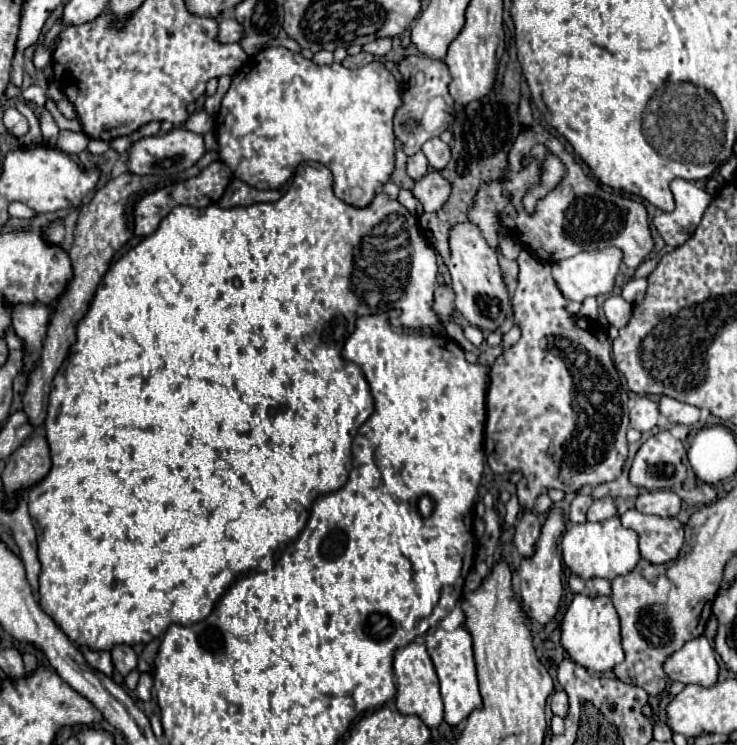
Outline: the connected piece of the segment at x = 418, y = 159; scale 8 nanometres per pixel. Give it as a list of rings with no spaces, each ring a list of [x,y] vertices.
[[[418,151],[418,153],[412,155],[412,157],[408,157],[408,175],[410,175],[414,181],[418,181],[420,177],[424,177],[426,171],[428,171],[428,161],[426,161],[426,157],[424,157],[422,151]]]

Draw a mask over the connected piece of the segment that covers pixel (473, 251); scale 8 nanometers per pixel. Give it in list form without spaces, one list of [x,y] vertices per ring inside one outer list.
[[[466,221],[450,231],[450,275],[452,275],[452,289],[456,293],[456,309],[462,313],[470,325],[482,331],[496,331],[506,321],[510,311],[510,299],[506,293],[506,283],[502,271],[498,267],[498,259],[494,249],[484,241],[478,229]]]

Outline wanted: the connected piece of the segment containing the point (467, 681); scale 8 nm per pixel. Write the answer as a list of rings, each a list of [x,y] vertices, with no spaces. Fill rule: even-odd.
[[[438,627],[432,635],[426,637],[426,647],[428,647],[428,655],[432,657],[436,675],[440,679],[440,695],[444,701],[444,721],[450,727],[456,727],[472,711],[480,709],[482,705],[476,667],[474,667],[474,655],[472,655],[472,637],[464,627],[458,627],[456,631],[444,631]]]

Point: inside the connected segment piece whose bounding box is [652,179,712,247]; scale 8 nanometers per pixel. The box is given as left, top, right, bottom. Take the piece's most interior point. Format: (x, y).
(675, 227)

